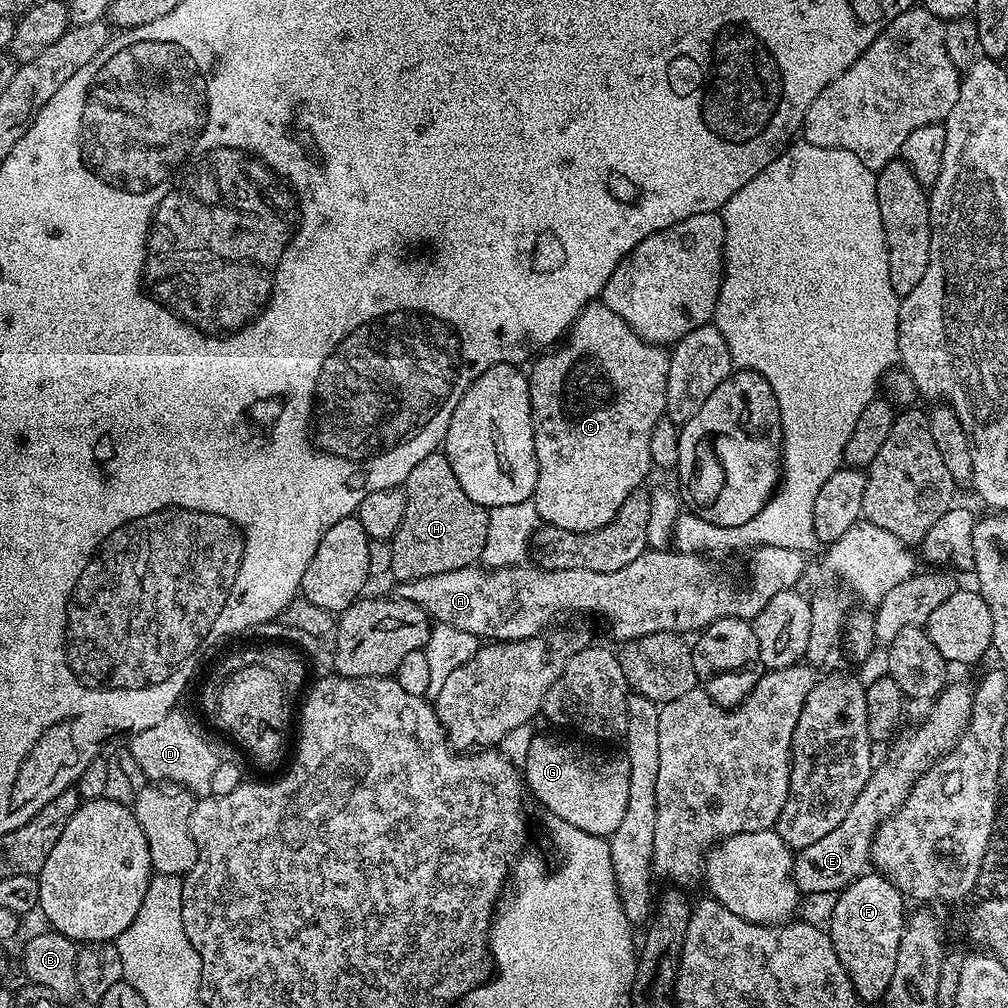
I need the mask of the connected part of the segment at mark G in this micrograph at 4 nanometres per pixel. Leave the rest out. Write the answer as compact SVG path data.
M540 734L533 735L530 742L530 750L526 754L522 765L522 780L526 785L527 791L533 792L536 795L536 800L545 808L546 811L552 812L551 814L555 819L562 822L570 822L570 826L578 826L578 830L582 830L586 834L594 834L595 836L609 837L614 830L618 830L618 822L622 822L622 818L626 815L626 801L630 798L630 766L627 759L623 755L617 754L617 756L607 756L604 752L595 752L592 747L587 743L575 744L572 740L563 740L560 736L540 736Z

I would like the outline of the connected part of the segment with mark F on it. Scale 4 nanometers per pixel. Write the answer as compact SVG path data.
M868 870L841 888L833 900L836 901L832 904L832 917L826 923L826 931L838 954L838 962L842 962L861 998L869 1002L883 1001L890 978L894 978L898 942L904 937L906 897L887 876Z

